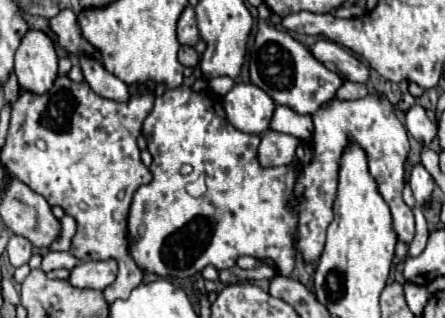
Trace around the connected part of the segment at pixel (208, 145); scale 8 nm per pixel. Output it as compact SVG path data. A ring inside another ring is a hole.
M184 85L170 89L154 99L154 107L144 121L142 135L146 137L148 151L154 159L150 165L152 181L138 187L130 203L128 215L130 255L142 271L154 273L158 277L182 279L200 273L206 265L212 265L216 269L228 269L236 265L238 257L252 255L260 259L272 259L282 277L291 275L296 257L294 239L298 227L298 217L294 215L294 211L290 211L292 189L298 177L298 169L294 165L262 169L256 161L260 137L242 133L232 127L218 97L194 93ZM186 163L194 167L194 173L206 175L206 193L198 199L186 193L188 177L184 175L193 171Z

